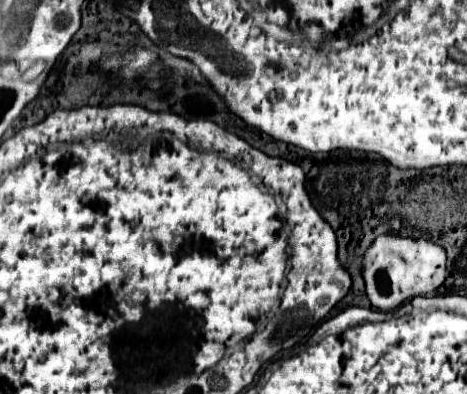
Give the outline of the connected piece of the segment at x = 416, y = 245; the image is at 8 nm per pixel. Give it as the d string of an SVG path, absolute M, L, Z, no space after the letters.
M379 236L363 256L363 278L367 296L377 310L393 310L405 300L435 292L445 280L445 250L427 240Z

